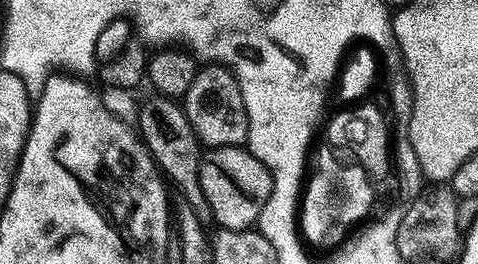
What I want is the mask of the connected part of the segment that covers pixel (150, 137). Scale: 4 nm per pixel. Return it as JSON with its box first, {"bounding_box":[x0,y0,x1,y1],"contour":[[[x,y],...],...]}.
{"bounding_box":[138,94,212,222],"contour":[[[152,94],[152,97],[140,108],[140,124],[138,123],[140,139],[150,150],[156,160],[156,166],[169,181],[172,180],[180,187],[185,196],[187,207],[196,211],[196,220],[206,222],[212,220],[212,211],[206,202],[206,194],[202,194],[200,185],[200,161],[202,159],[202,145],[196,137],[194,126],[187,113],[184,112],[183,103],[179,99]]]}

